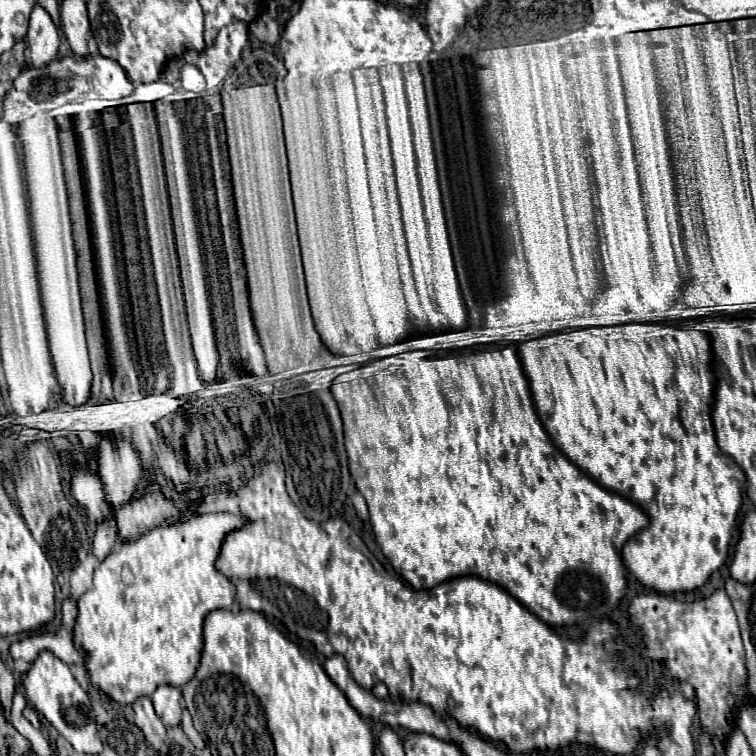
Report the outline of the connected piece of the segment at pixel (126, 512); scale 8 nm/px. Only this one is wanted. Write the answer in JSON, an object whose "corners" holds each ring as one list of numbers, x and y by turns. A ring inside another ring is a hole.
{"corners":[[154,482,146,486,146,494,142,498,124,504,120,510,116,510,118,534,124,540,138,538,142,532,154,528,156,524,174,518,176,518,174,504,162,496,160,486]]}

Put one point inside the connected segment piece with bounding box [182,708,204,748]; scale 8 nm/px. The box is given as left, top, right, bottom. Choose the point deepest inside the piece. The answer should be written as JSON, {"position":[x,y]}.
{"position":[186,720]}

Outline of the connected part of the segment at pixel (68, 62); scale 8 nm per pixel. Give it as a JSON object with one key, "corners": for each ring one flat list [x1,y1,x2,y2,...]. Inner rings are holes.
{"corners":[[100,54,86,58,58,58,48,64,44,70,26,68,14,80,14,88,8,92,4,100,4,116,12,126,20,120,34,116,40,110,52,110,66,102,82,102,86,98,104,98,104,100,120,100,134,94,134,86,128,80,126,72,114,62]]}

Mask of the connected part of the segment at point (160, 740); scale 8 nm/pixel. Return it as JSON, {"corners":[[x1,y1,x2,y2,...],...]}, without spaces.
{"corners":[[140,696,132,702,132,710,134,710,134,724,144,732,150,748,156,750,158,754,164,754,166,752,166,744,164,744,166,726,156,716,152,700,148,696]]}

